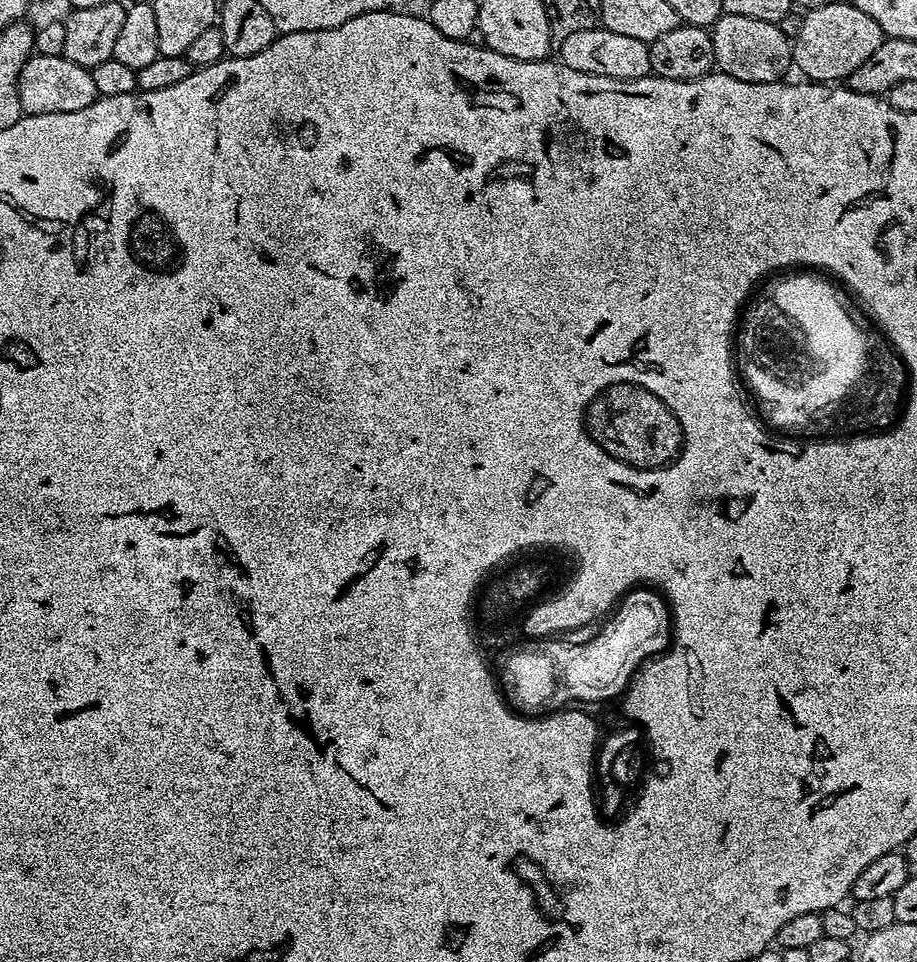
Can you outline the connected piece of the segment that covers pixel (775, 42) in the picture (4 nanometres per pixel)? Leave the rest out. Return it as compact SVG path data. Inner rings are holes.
M724 14L710 31L714 42L715 67L730 78L738 78L742 82L775 84L783 81L788 68L790 72L793 67L792 40L782 32L779 24Z

